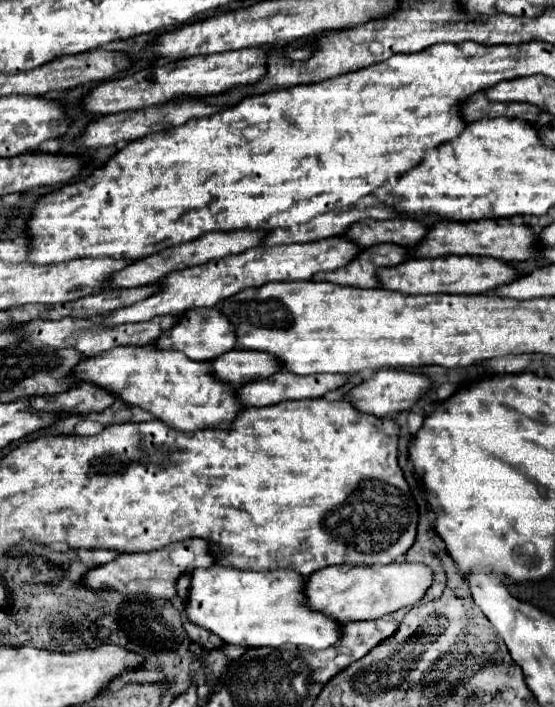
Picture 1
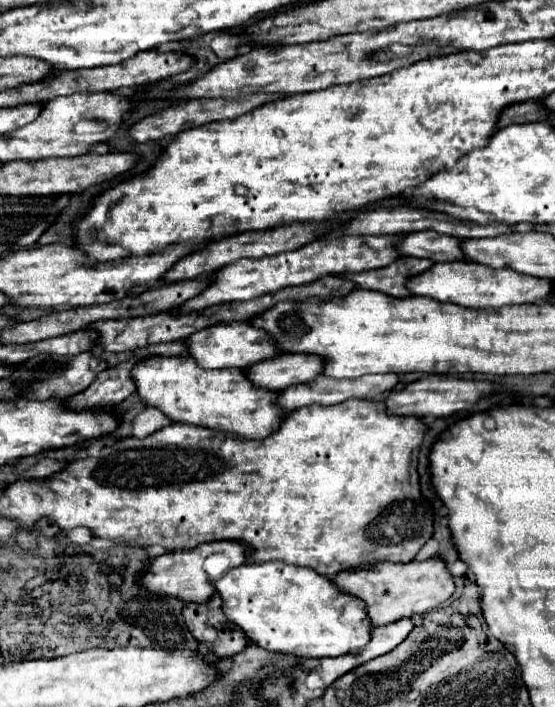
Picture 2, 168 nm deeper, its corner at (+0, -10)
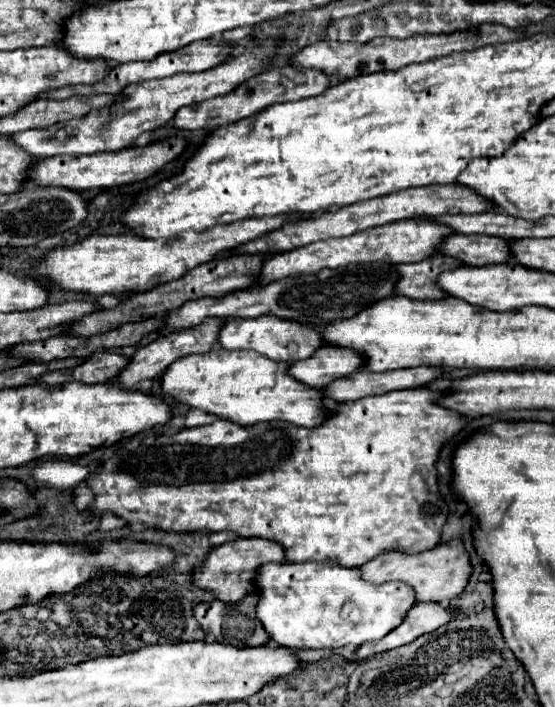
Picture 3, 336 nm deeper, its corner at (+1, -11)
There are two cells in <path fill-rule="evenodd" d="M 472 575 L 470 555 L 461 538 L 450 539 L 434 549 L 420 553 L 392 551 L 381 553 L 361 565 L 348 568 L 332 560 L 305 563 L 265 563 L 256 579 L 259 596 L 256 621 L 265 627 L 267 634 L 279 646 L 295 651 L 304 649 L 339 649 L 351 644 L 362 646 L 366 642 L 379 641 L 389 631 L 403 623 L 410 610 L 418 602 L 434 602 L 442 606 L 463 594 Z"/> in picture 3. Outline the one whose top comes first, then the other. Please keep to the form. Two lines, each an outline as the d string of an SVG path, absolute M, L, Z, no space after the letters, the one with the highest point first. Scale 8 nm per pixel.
M452 538L434 549L420 553L409 554L399 551L381 553L368 563L361 565L359 569L366 582L383 584L389 581L403 581L414 588L417 601L434 602L442 606L448 605L453 599L463 594L468 585L468 579L472 575L470 555L461 538Z
M332 560L305 563L265 563L256 579L259 596L256 621L265 627L267 634L279 646L295 651L304 649L339 649L351 644L362 646L366 642L379 641L389 631L403 623L410 610L419 602L414 588L403 581L372 584L362 578L359 568L348 568Z

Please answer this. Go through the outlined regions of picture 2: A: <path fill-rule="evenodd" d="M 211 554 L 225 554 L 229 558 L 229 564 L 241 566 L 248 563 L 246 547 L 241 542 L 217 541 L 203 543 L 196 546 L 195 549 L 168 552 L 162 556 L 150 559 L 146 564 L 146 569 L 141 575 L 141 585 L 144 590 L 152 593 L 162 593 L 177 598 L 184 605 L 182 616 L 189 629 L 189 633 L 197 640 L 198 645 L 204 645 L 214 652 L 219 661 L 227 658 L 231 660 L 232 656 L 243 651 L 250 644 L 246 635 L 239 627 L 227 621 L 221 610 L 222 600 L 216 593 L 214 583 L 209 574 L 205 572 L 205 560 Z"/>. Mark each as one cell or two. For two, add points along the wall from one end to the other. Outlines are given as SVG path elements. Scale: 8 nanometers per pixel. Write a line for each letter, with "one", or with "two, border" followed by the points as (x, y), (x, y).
A: two, border (215, 593), (202, 602), (191, 601), (184, 605)

